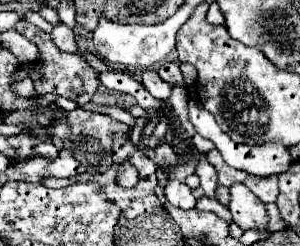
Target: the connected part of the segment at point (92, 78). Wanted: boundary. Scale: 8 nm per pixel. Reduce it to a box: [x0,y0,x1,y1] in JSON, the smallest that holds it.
[16,21,100,105]

